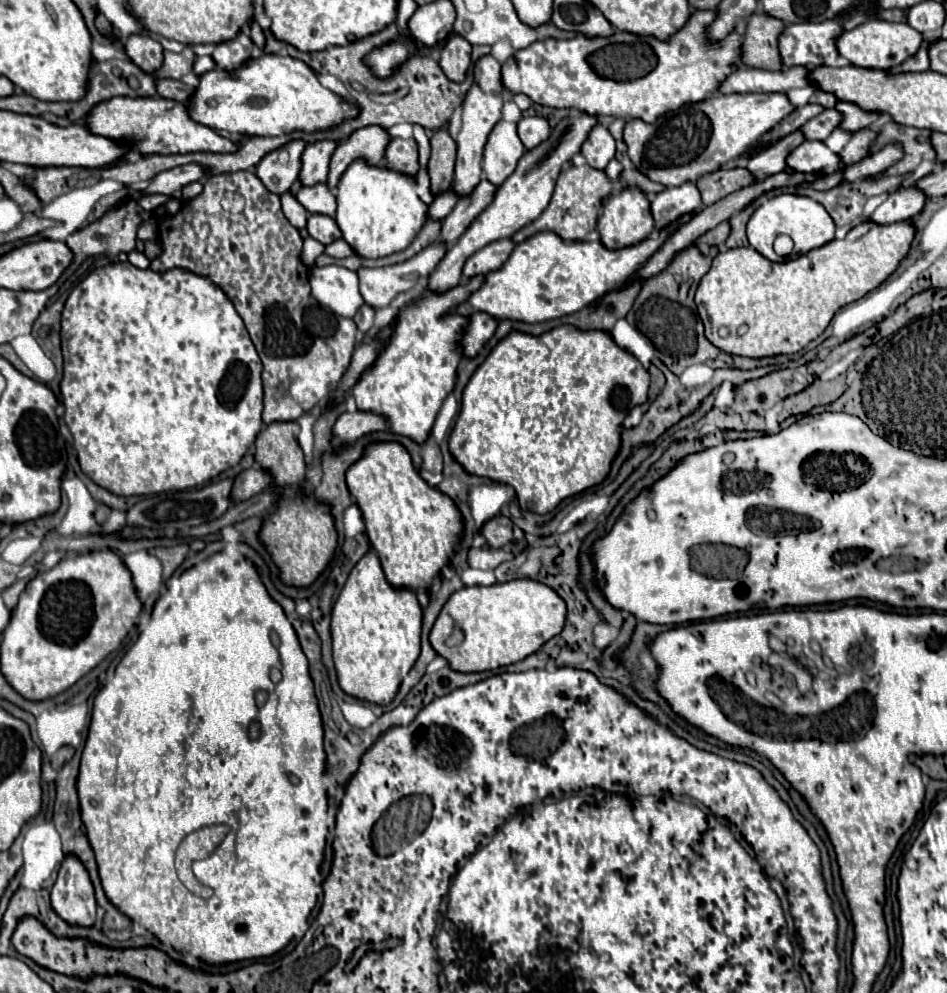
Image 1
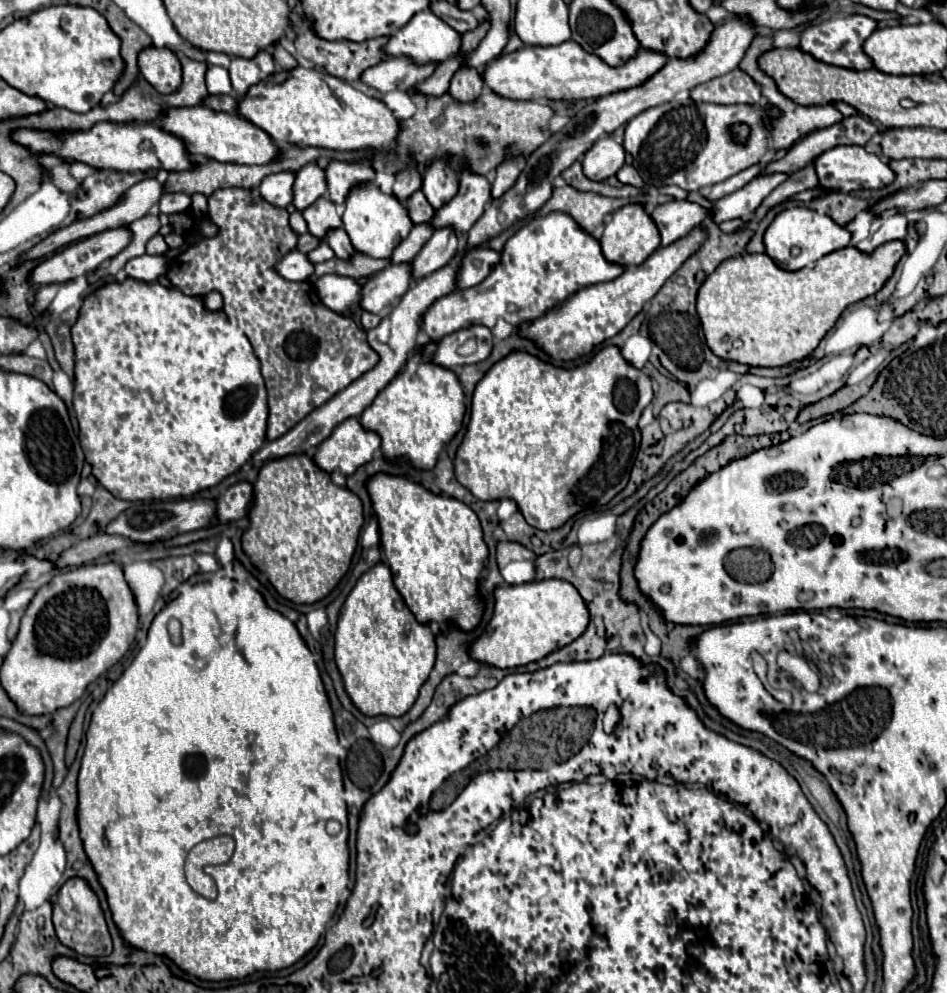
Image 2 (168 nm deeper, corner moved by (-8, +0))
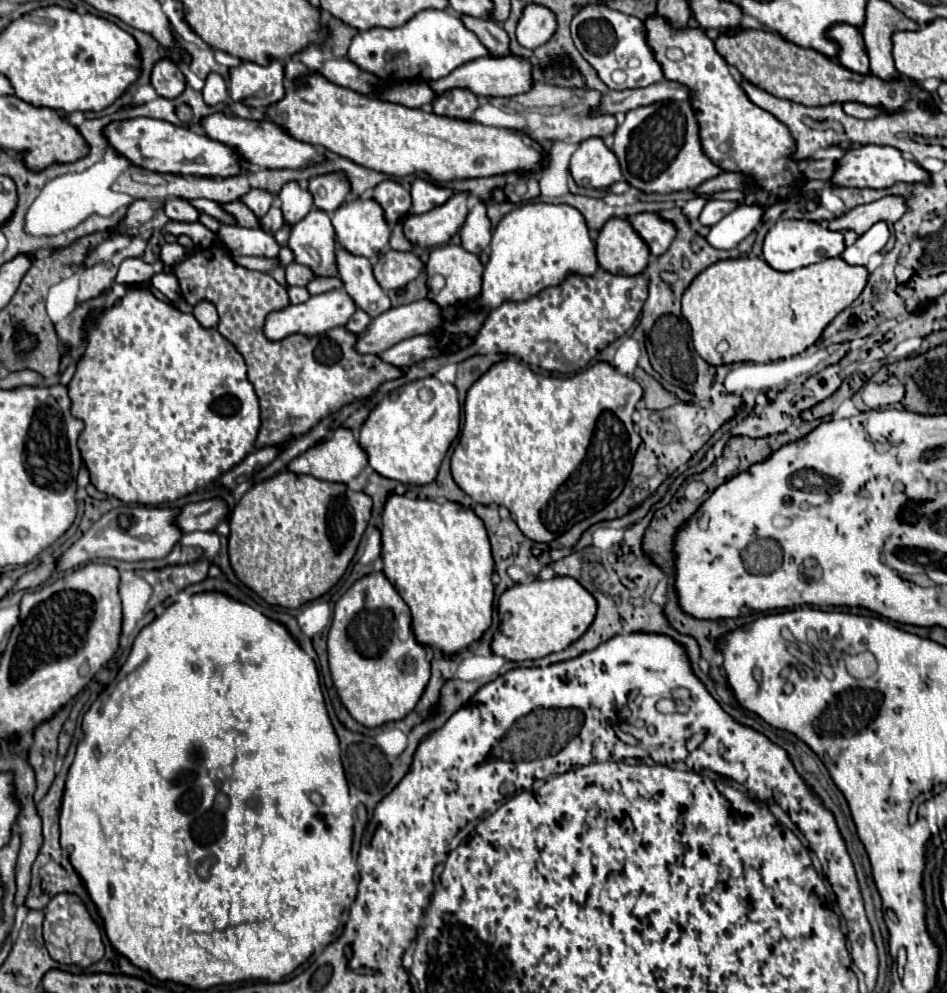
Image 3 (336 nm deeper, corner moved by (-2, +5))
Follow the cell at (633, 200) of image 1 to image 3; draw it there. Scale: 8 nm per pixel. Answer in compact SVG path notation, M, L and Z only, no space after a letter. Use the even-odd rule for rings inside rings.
M612 217L600 229L596 255L602 269L614 275L638 275L646 269L650 249L624 217Z

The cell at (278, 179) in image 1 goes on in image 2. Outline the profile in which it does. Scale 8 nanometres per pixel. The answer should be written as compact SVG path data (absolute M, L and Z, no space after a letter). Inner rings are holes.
M280 172L266 176L260 184L260 194L262 198L276 206L276 208L286 208L292 202L292 184L294 184L294 174L292 172Z

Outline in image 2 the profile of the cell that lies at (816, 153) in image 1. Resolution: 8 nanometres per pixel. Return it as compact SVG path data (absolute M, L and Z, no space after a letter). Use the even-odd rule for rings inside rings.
M836 146L816 158L816 172L820 188L826 192L856 192L856 190L878 190L894 182L896 174L888 162L876 154L868 154L862 146Z

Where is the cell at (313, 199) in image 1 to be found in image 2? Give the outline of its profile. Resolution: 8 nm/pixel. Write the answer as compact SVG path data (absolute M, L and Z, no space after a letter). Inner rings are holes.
M320 198L308 210L304 210L304 220L308 224L308 232L318 240L326 240L328 230L342 228L336 206L328 198Z

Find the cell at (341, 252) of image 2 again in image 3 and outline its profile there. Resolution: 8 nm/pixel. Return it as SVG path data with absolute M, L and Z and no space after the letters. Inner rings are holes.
M338 247L336 267L338 267L338 275L344 281L346 293L350 293L350 297L358 301L358 307L370 313L370 317L378 317L380 313L390 309L390 299L374 279L372 265L366 257L352 255L346 249Z

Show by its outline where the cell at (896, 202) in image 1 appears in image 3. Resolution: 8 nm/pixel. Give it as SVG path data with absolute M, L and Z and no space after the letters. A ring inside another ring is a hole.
M878 221L866 233L862 233L854 245L844 249L842 259L850 265L868 265L870 257L882 251L882 247L888 243L888 237L890 237L888 223Z

